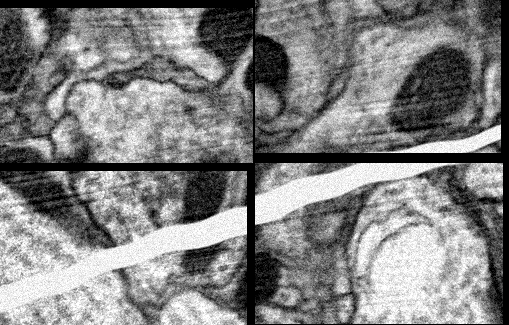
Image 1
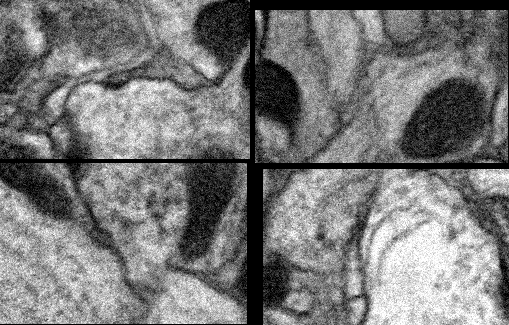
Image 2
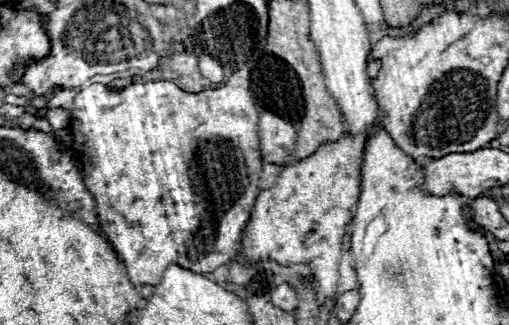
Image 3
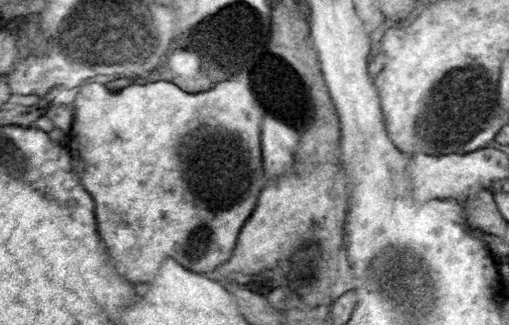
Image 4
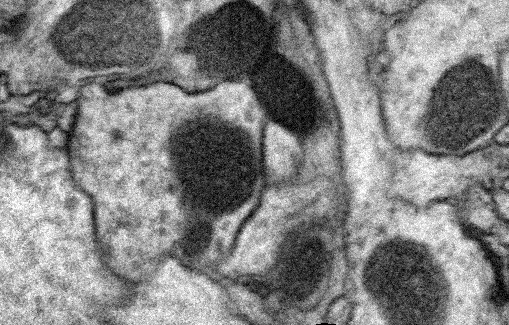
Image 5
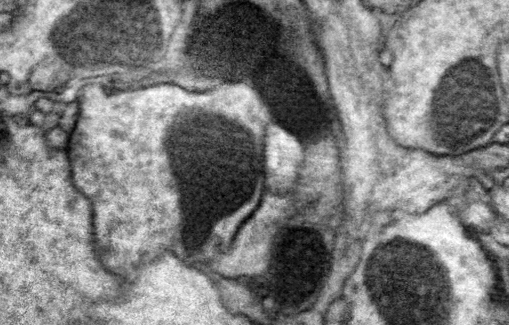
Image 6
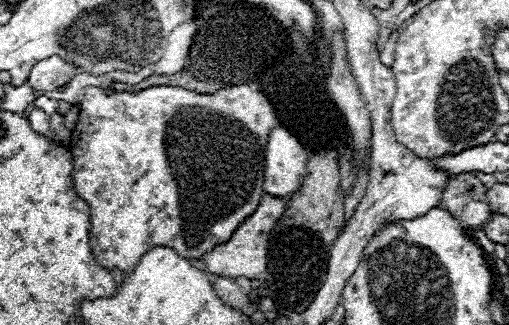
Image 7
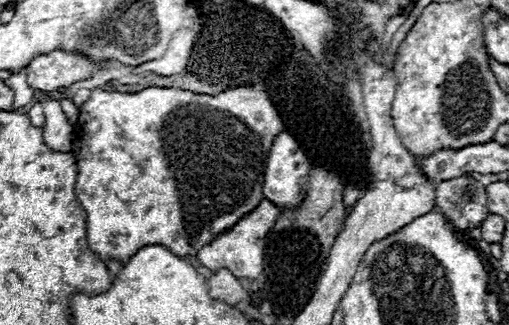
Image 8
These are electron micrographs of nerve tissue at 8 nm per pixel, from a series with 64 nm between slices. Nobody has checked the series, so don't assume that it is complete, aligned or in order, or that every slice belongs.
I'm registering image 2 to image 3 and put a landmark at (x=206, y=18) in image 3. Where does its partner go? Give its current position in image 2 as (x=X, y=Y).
(x=201, y=14)

